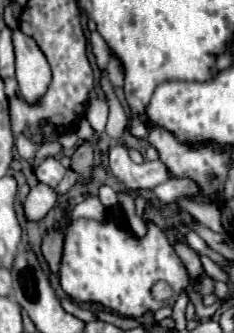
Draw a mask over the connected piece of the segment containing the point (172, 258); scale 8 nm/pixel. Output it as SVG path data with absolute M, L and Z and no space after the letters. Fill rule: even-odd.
M76 219L66 225L60 287L78 303L100 303L102 307L126 317L142 317L144 313L158 311L160 307L172 307L182 291L200 293L204 305L212 305L218 299L214 293L214 279L206 273L202 273L196 283L190 281L184 263L158 225L148 223L146 235L136 237L132 229L122 227L112 219L106 219L104 223L94 219ZM160 279L168 281L174 289L174 295L168 301L156 301L150 293L150 287Z

